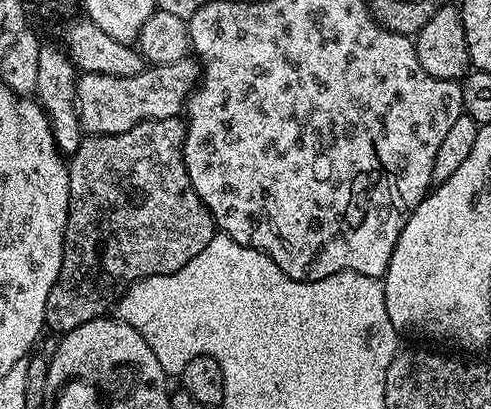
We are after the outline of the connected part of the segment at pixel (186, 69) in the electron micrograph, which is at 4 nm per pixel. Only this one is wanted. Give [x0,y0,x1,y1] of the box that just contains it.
[78,55,199,135]

